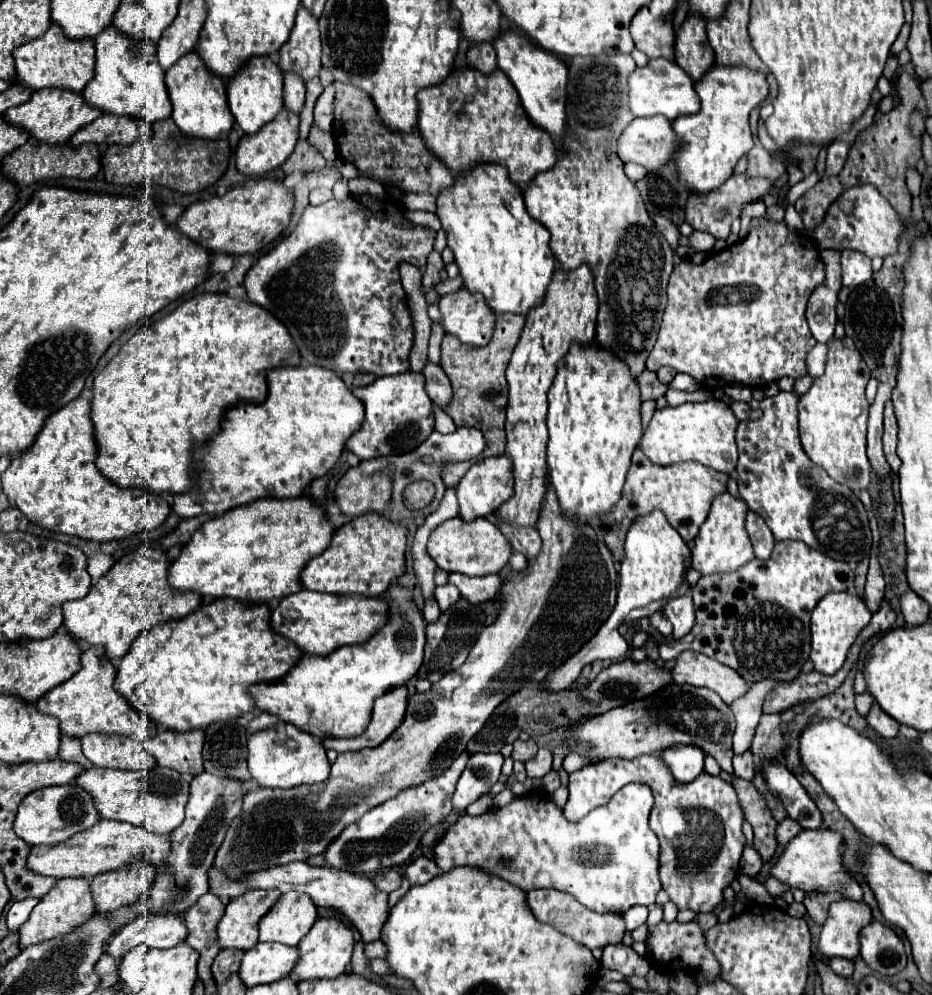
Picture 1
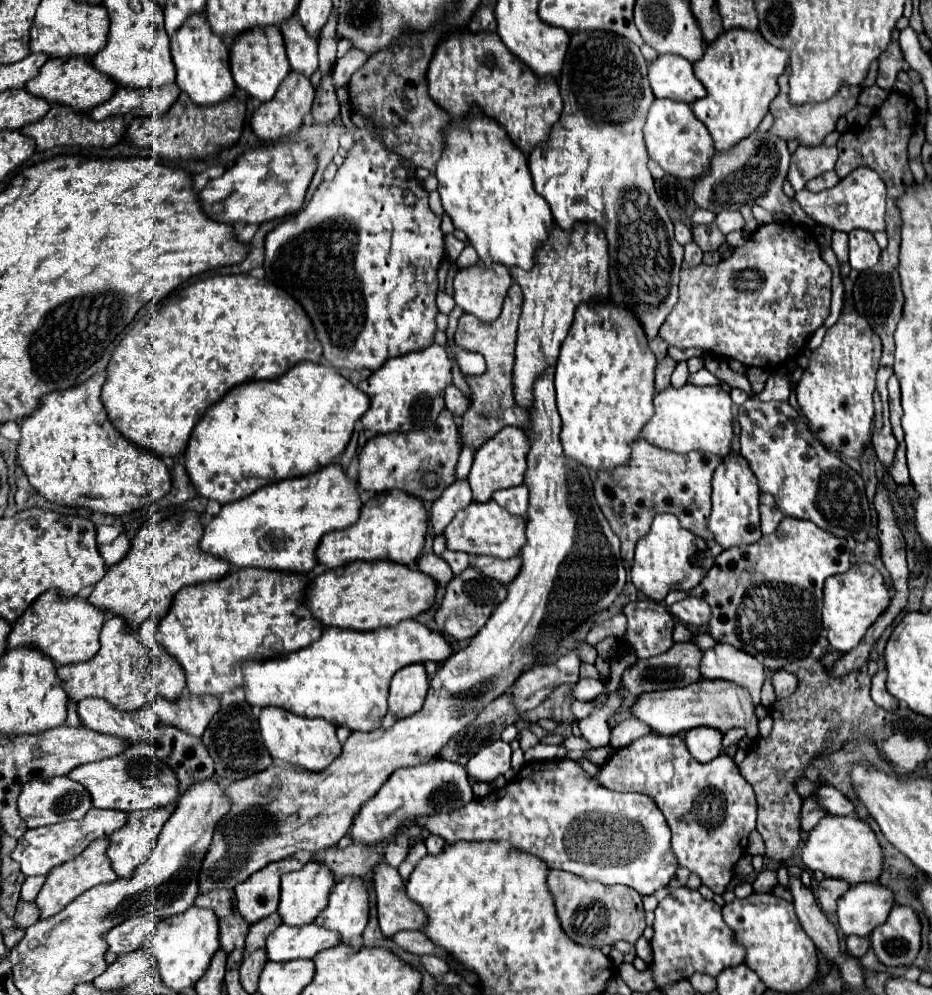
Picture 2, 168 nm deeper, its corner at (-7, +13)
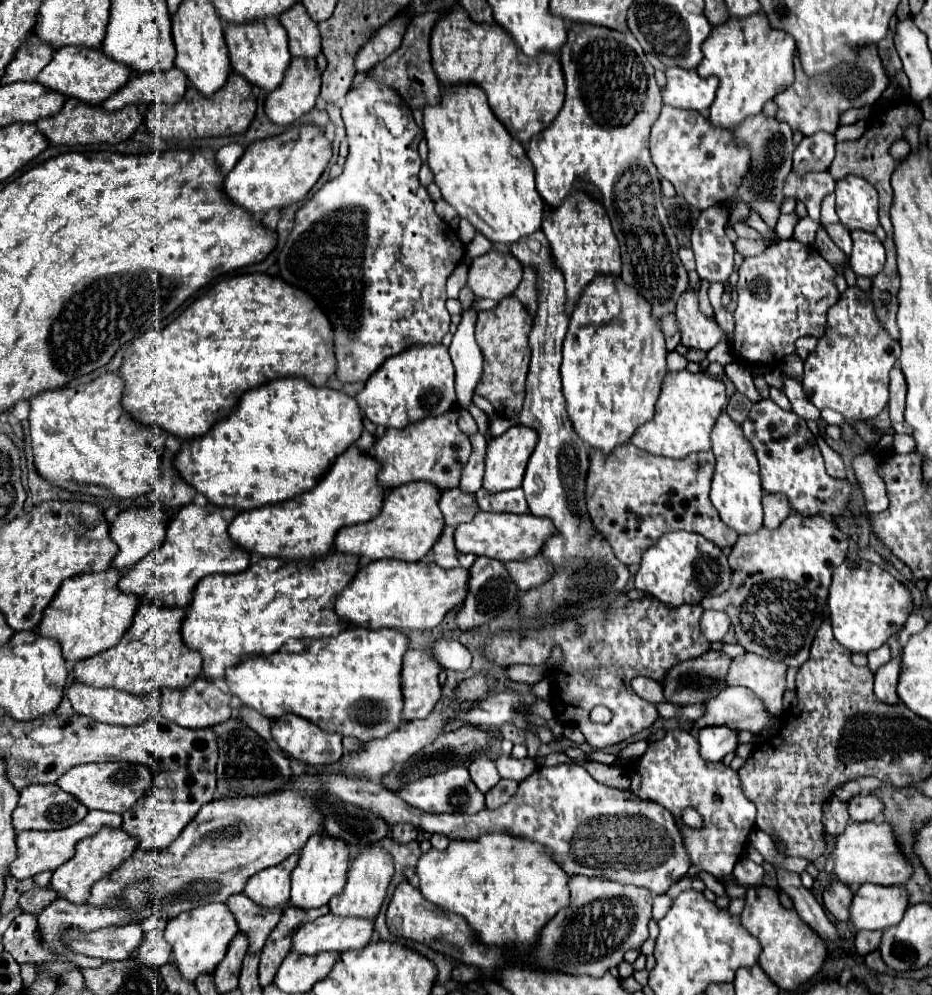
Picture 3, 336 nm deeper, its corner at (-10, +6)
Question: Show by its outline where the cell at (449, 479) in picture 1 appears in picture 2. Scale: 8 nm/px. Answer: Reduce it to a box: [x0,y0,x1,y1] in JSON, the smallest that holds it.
[455,282,529,448]

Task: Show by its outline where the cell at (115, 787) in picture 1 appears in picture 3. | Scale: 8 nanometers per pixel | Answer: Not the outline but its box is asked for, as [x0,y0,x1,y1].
[58,763,154,813]

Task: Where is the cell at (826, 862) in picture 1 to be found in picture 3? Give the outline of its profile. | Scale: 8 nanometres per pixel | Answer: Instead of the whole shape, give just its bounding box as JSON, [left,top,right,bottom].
[830,823,912,885]

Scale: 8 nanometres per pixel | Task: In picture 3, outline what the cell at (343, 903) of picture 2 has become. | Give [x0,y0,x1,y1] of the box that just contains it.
[328,849,394,919]

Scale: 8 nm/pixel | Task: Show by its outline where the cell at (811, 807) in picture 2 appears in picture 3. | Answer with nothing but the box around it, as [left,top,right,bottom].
[822,797,848,837]

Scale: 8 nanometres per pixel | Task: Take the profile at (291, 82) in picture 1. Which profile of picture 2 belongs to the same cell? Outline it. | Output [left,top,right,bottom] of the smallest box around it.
[279,16,319,76]

